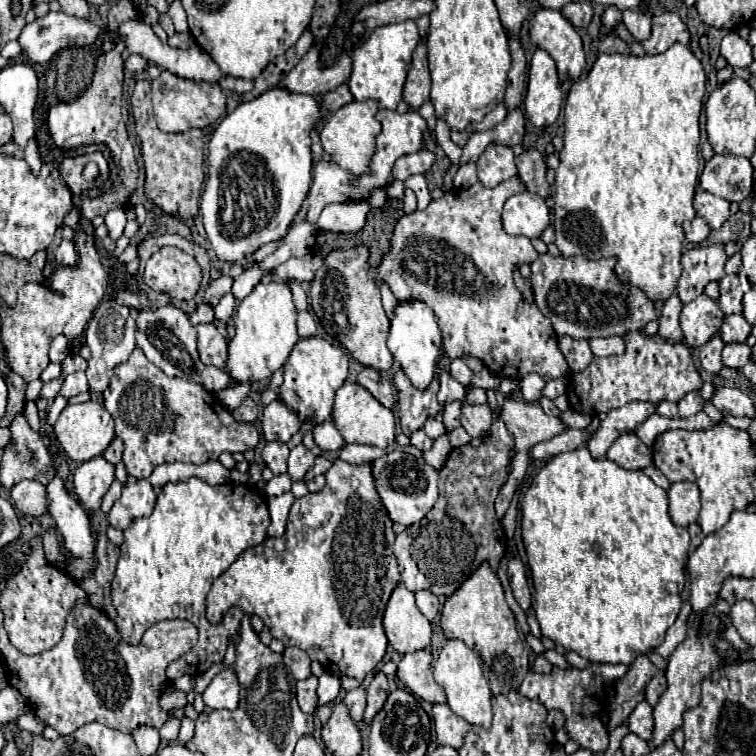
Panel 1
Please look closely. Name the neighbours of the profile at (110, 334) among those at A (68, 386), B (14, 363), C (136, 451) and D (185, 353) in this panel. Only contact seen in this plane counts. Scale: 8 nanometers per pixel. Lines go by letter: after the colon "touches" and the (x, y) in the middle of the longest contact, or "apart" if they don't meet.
A: touches (87, 381)
B: touches (92, 315)
C: touches (114, 368)
D: touches (135, 330)

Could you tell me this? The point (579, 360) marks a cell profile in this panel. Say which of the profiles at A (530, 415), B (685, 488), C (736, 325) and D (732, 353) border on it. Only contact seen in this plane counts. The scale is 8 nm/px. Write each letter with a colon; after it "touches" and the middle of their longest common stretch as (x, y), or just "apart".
A: apart
B: apart
C: apart
D: apart

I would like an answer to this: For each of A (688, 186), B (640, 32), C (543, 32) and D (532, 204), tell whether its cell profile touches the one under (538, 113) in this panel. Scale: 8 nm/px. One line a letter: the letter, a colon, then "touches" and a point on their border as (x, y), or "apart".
A: touches (562, 106)
B: apart
C: touches (554, 63)
D: apart

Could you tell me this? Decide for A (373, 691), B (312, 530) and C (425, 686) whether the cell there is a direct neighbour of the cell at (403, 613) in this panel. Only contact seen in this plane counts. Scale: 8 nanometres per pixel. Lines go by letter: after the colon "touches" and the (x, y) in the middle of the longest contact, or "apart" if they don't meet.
A: apart
B: touches (383, 615)
C: touches (415, 651)

